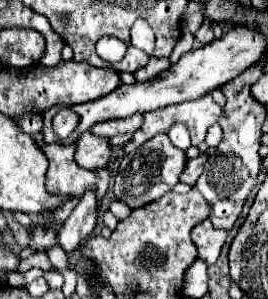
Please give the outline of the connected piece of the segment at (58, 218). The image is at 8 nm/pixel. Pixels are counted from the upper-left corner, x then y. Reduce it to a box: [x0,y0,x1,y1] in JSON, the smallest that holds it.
[34,134,110,226]

